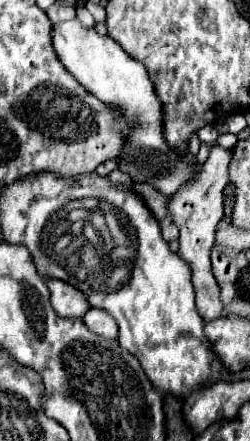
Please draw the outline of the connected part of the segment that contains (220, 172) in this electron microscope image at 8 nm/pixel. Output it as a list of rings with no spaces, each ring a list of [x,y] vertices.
[[[207,124],[198,131],[197,135],[201,143],[211,147],[208,160],[204,162],[204,166],[196,174],[196,178],[192,178],[184,188],[180,188],[180,192],[176,192],[176,196],[172,196],[172,200],[168,202],[166,208],[168,208],[168,216],[180,230],[178,256],[192,270],[192,284],[194,284],[194,292],[196,292],[198,312],[208,322],[208,320],[220,318],[220,312],[222,312],[220,288],[218,288],[218,284],[212,276],[212,268],[210,268],[210,250],[214,246],[216,226],[224,216],[222,190],[228,184],[228,164],[232,162],[232,148],[224,149],[217,146],[216,140],[219,132],[214,124]]]

